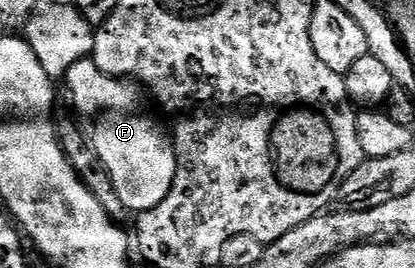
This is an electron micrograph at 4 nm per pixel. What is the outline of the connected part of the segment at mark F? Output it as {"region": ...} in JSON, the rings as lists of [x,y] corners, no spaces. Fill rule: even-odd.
{"region":[[[92,59],[80,60],[71,66],[64,76],[64,83],[70,88],[70,97],[78,108],[77,116],[88,130],[90,144],[94,146],[96,155],[108,168],[115,191],[124,207],[131,214],[137,215],[147,213],[160,204],[172,187],[178,161],[174,158],[174,147],[167,130],[166,133],[162,130],[161,123],[146,110],[146,105],[142,102],[143,90],[133,80],[109,77],[107,73],[100,71],[100,67],[96,67]]]}

